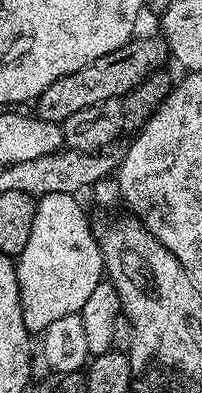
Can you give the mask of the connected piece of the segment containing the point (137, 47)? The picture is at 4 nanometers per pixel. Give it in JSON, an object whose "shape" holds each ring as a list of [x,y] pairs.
{"shape":[[[143,37],[125,42],[117,51],[109,51],[109,55],[101,55],[101,59],[93,59],[89,67],[81,67],[81,71],[73,71],[73,75],[65,75],[57,79],[34,102],[34,112],[41,120],[62,122],[69,119],[77,111],[85,111],[85,107],[93,107],[93,103],[101,103],[105,99],[124,98],[144,81],[150,73],[158,73],[164,68],[163,60],[168,60],[167,42],[155,37]]]}

